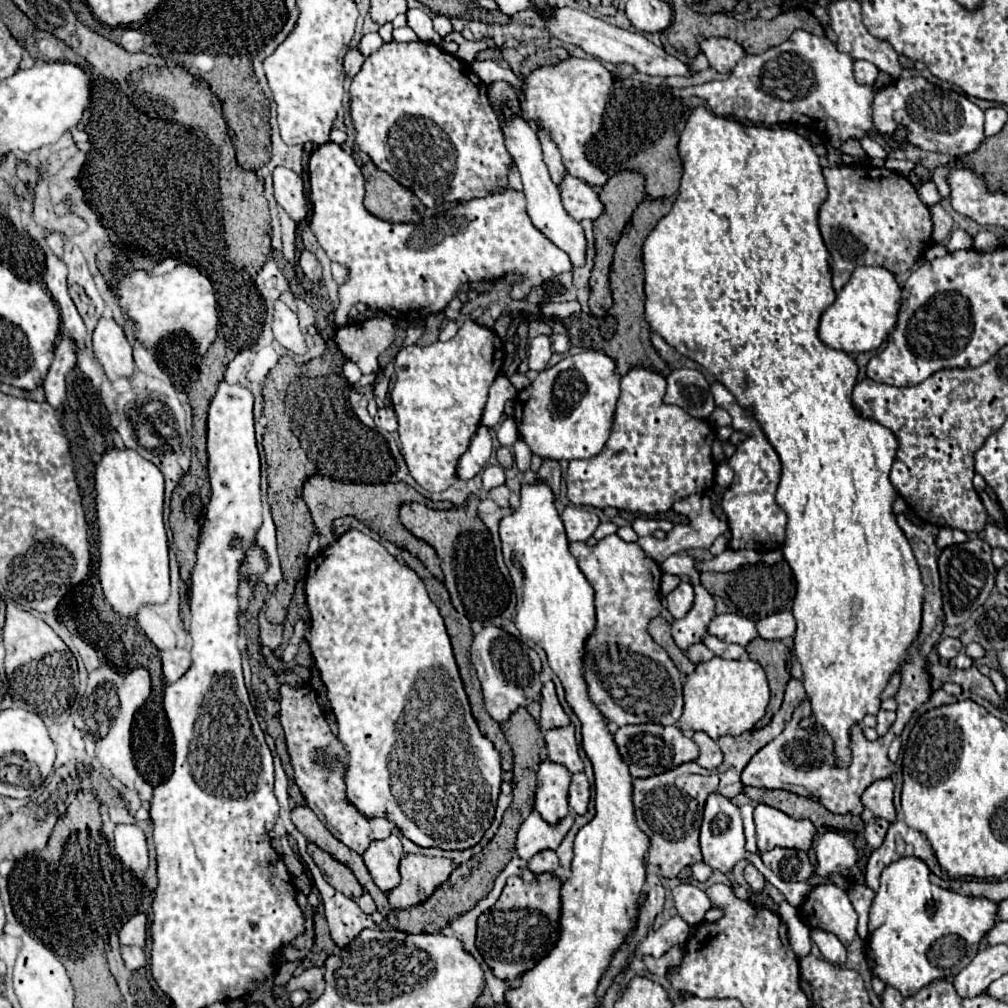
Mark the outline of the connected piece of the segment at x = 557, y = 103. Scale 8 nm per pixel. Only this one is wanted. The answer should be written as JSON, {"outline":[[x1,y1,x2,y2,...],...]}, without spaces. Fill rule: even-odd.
{"outline":[[567,57,557,65,545,65,531,71,525,77,521,87,515,87,519,97,521,117,531,125,543,125,555,141,563,165,571,169,571,175,589,183,591,187,603,187,609,181,609,175,603,173,597,165,591,165,585,153,587,141,603,129,603,113,613,87,611,73,603,67,599,59,579,59]]}

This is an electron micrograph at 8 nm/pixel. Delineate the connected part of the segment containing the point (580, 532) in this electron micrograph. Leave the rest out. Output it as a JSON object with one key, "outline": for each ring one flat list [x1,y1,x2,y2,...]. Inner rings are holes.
{"outline":[[565,507,561,519,569,541,587,541,599,527,599,517,581,507]]}

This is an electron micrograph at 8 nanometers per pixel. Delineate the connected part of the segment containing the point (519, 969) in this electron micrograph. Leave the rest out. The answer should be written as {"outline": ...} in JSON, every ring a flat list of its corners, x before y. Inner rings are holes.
{"outline":[[541,873,533,881,509,877,499,901,479,917,477,947,495,977,517,985,519,977,527,973,527,969,533,969,555,947,559,939,561,887,563,881,553,873]]}

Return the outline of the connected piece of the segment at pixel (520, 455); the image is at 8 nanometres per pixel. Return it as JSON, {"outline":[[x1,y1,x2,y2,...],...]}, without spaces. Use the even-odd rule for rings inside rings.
{"outline":[[517,437,513,447,515,447,515,463,517,463,519,471,527,471,529,463,531,463,531,455,533,455,529,445,523,441,523,437]]}

